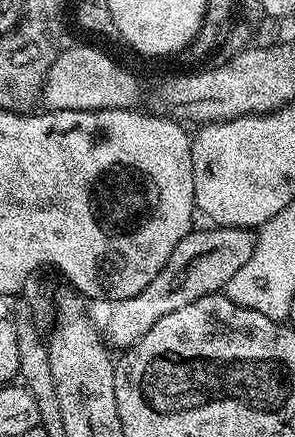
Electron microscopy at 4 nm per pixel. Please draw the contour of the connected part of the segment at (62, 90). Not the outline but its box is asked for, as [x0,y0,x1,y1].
[42,45,135,111]

